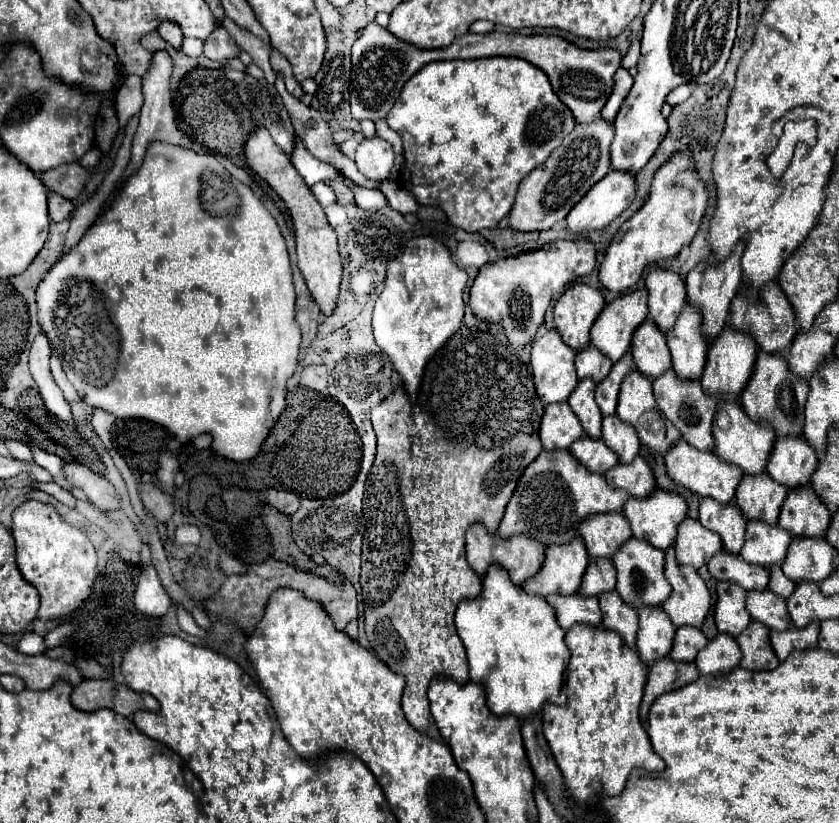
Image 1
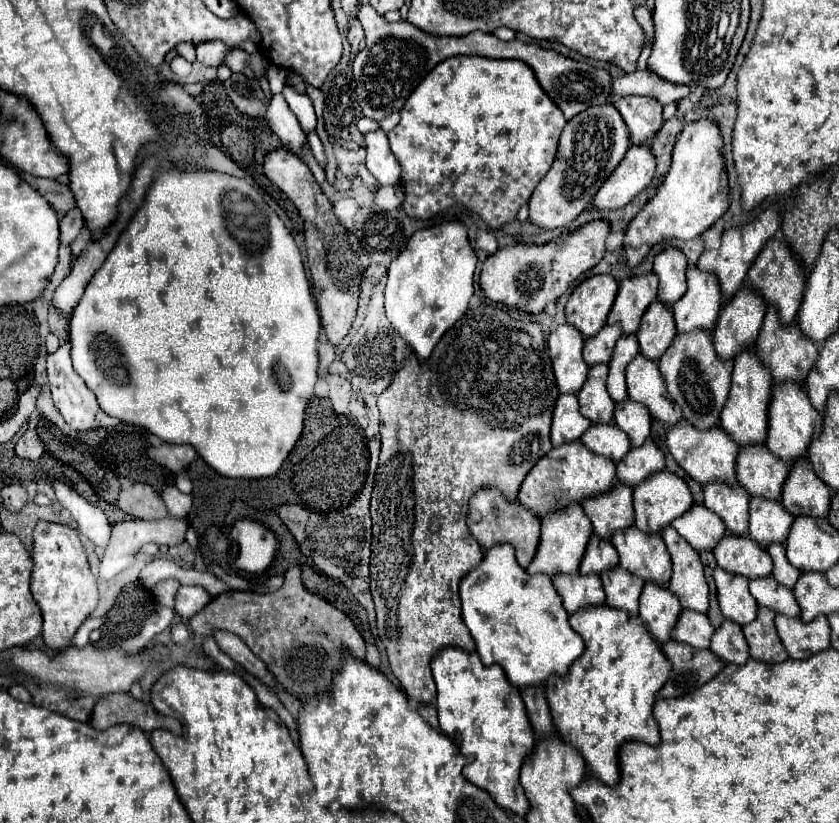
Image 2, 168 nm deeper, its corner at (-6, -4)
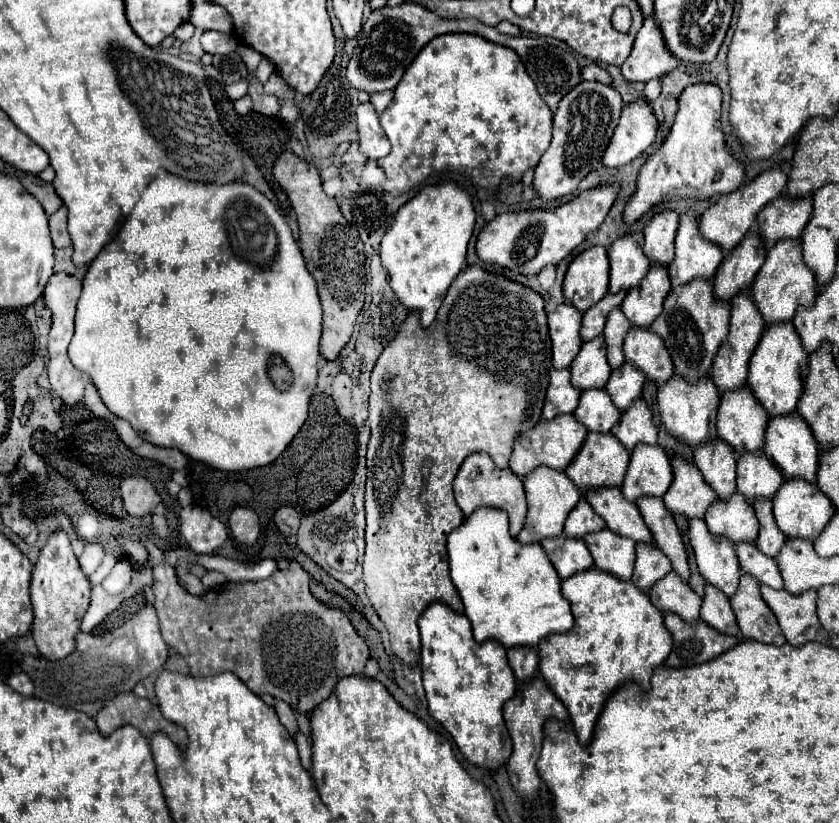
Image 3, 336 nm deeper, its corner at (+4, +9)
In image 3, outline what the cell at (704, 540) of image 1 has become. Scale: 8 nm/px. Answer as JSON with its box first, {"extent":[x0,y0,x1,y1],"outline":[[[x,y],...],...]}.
{"extent":[663,458,717,520],"outline":[[[673,458],[673,484],[663,498],[665,508],[669,514],[681,514],[687,520],[691,518],[703,518],[707,508],[717,500],[717,494],[711,492],[711,488],[701,480],[701,474],[695,466],[687,464],[681,458]]]}

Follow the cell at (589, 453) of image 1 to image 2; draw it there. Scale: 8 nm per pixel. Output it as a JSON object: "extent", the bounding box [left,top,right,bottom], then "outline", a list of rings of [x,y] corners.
{"extent":[581,421,631,463],"outline":[[[613,421],[611,423],[593,423],[587,429],[587,433],[583,433],[581,441],[595,455],[603,455],[603,457],[611,459],[613,463],[619,463],[631,449],[629,437],[623,431],[619,431],[619,427],[613,425]]]}

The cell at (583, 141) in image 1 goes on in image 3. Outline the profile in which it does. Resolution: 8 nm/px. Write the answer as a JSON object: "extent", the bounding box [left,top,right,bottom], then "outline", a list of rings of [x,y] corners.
{"extent":[533,80,623,200],"outline":[[[585,80],[559,102],[559,108],[553,116],[553,140],[547,152],[541,156],[533,178],[533,188],[543,200],[569,196],[579,186],[579,182],[603,156],[609,138],[613,136],[613,130],[619,122],[621,110],[623,102],[615,88]]]}

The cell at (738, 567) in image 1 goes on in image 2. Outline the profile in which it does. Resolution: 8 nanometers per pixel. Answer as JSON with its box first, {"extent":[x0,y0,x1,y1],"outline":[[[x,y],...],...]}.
{"extent":[713,533,773,579],"outline":[[[727,533],[723,541],[719,541],[719,545],[713,549],[713,555],[721,569],[749,579],[767,577],[773,569],[773,561],[767,549],[759,549],[751,537],[735,537],[733,533]]]}

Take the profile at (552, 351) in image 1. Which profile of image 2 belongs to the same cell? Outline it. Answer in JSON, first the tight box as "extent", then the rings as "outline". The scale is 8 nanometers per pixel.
{"extent":[549,323,589,393],"outline":[[[569,323],[559,325],[549,335],[549,355],[557,379],[557,387],[561,393],[573,393],[583,387],[587,381],[589,367],[583,361],[583,343],[585,337]]]}

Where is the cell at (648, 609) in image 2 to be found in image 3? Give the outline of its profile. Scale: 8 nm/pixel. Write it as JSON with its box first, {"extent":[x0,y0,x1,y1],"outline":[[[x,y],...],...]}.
{"extent":[631,544,671,592],"outline":[[[637,544],[637,560],[635,560],[635,570],[631,576],[631,582],[643,590],[649,592],[655,582],[665,578],[671,572],[671,564],[665,558],[665,554],[659,552],[659,548],[641,548]]]}

